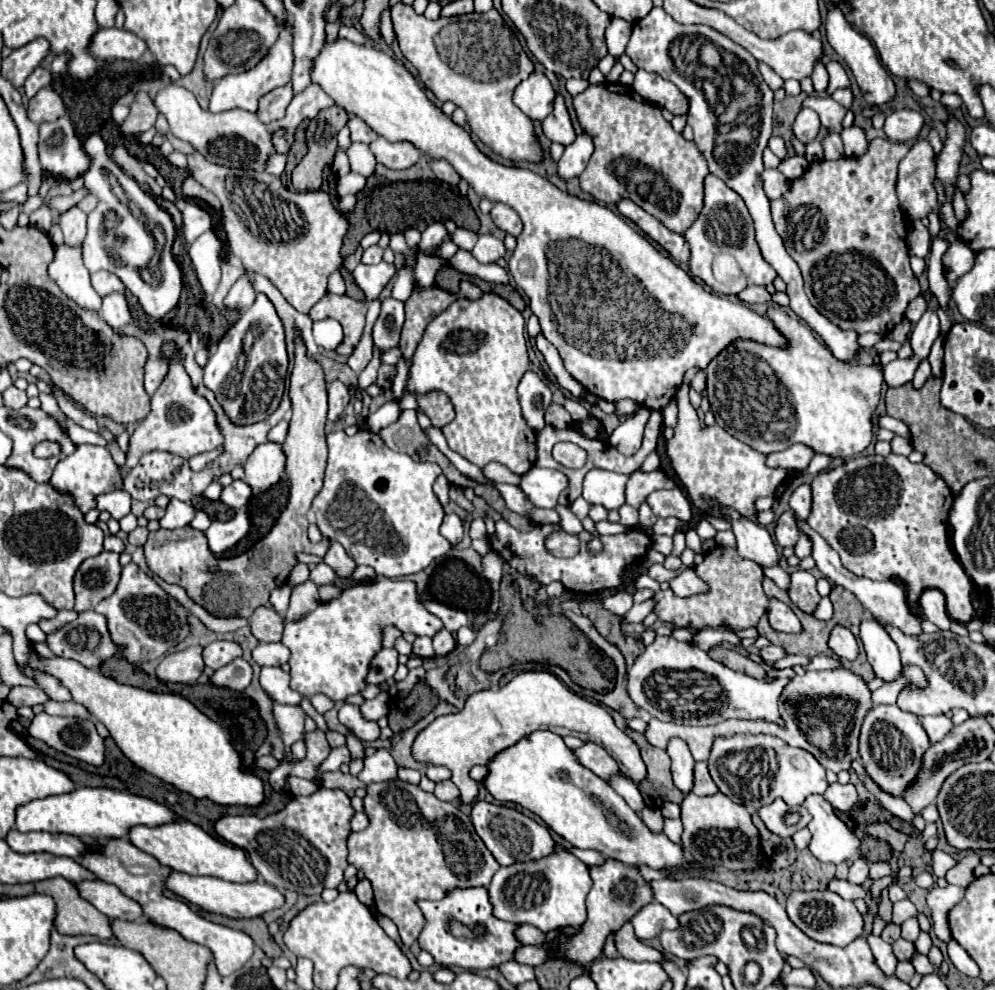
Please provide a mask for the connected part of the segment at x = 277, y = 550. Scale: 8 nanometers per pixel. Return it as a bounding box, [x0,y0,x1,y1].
[144,333,328,617]

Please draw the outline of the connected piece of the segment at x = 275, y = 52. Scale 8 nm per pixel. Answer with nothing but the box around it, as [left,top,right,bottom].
[210,23,294,113]

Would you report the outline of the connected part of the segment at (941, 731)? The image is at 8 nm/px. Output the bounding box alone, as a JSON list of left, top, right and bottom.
[922,715,954,743]

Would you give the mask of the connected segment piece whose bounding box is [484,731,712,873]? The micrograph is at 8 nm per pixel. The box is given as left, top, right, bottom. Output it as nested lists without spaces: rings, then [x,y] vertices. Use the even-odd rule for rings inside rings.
[[[536,731],[536,733],[520,739],[516,745],[508,747],[500,755],[496,755],[488,763],[488,769],[490,769],[490,773],[484,779],[484,785],[494,795],[494,799],[498,799],[502,803],[512,801],[512,803],[518,803],[518,805],[530,809],[552,831],[556,831],[560,837],[564,837],[574,847],[596,849],[606,859],[616,859],[616,861],[620,861],[624,865],[632,865],[632,867],[648,865],[652,869],[660,869],[660,871],[672,869],[676,873],[690,873],[690,871],[700,871],[700,869],[712,871],[706,865],[690,861],[684,853],[684,847],[672,843],[664,833],[650,831],[644,825],[644,821],[628,807],[628,803],[604,779],[600,779],[598,775],[592,775],[592,771],[588,771],[586,767],[580,767],[580,763],[576,763],[576,753],[572,749],[568,749],[564,739],[556,733]]]

